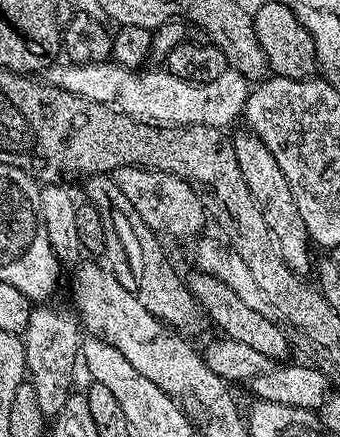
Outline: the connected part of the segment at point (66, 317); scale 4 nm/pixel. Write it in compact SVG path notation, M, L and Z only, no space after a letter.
M31 308L28 327L24 334L26 346L26 371L29 384L36 391L36 403L40 403L43 418L52 419L64 407L64 399L72 392L74 364L80 361L80 323L69 308Z

